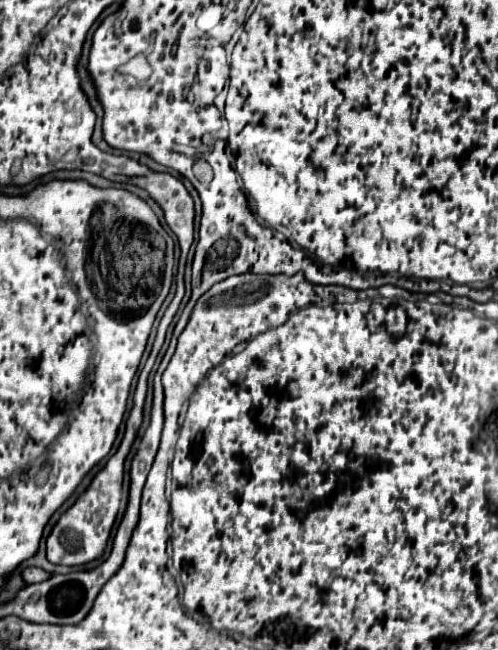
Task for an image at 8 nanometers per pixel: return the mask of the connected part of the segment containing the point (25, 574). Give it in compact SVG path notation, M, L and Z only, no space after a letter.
M26 567L26 569L22 569L20 575L22 575L24 583L40 583L40 581L50 577L50 573L46 573L46 571L38 569L38 567Z

